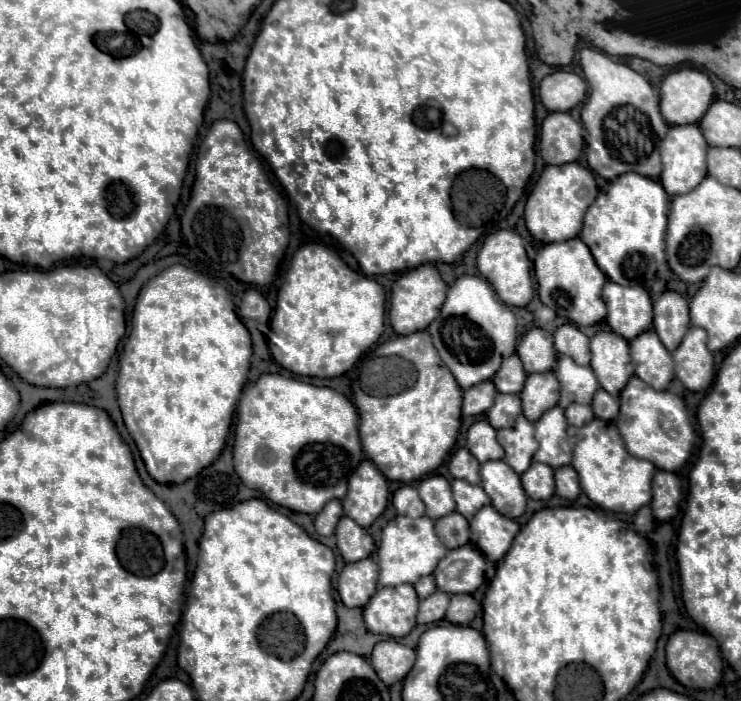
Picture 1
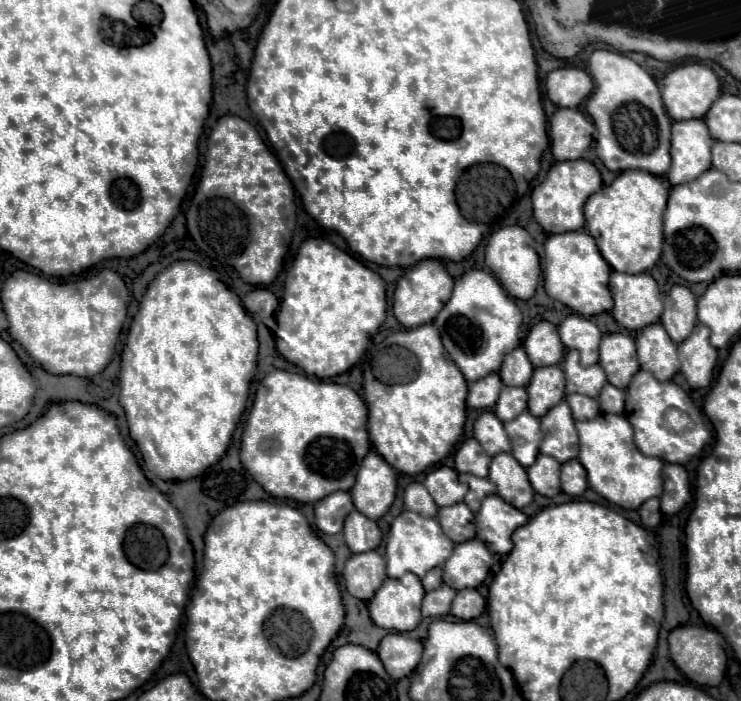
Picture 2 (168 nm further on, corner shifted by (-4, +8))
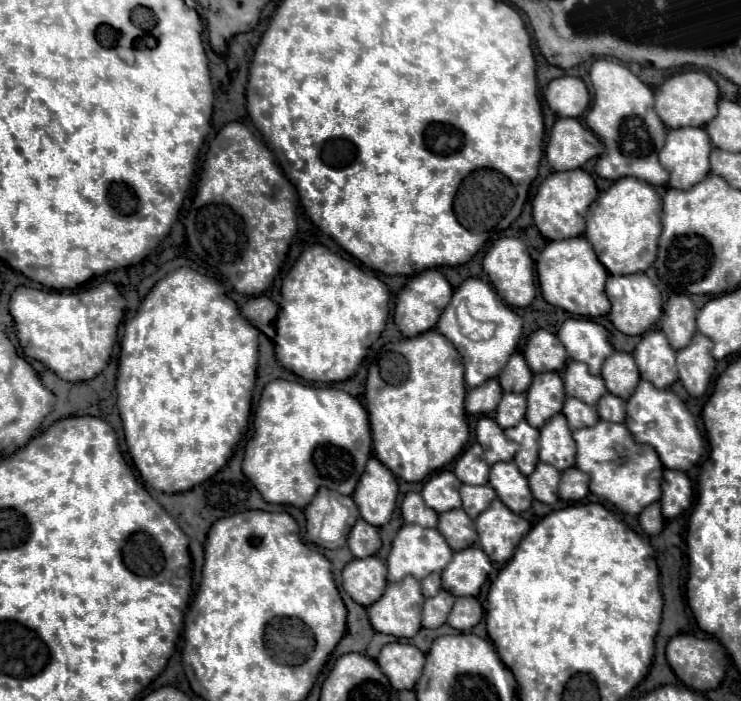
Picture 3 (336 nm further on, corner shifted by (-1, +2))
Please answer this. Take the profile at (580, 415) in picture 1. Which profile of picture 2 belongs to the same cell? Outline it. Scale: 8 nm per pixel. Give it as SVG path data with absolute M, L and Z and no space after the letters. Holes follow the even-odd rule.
M570 394L570 396L566 396L566 402L572 408L574 420L590 420L590 418L596 418L600 414L596 398L582 396L582 394Z

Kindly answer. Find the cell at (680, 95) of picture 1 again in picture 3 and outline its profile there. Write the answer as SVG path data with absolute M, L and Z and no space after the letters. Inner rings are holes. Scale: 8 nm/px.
M683 72L665 80L655 88L655 112L667 128L685 128L685 126L705 126L713 116L717 116L719 88L705 72Z

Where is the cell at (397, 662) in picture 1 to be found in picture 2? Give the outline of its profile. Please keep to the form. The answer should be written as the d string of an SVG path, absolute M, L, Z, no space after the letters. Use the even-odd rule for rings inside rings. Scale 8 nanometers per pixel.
M386 634L378 646L378 658L394 680L410 676L422 656L422 644L404 634Z

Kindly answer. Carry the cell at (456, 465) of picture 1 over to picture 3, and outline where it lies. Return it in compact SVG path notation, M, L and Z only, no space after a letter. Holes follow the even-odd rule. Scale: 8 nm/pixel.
M471 444L463 450L455 462L455 476L463 484L487 484L489 466L483 460L483 448L479 444Z

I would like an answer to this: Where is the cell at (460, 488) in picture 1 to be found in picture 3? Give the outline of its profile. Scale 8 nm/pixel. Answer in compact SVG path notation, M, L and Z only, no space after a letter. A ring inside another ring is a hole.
M461 484L461 500L463 500L463 510L469 512L469 518L477 518L485 508L489 508L491 500L495 500L497 494L495 490L485 484L485 486L469 486Z

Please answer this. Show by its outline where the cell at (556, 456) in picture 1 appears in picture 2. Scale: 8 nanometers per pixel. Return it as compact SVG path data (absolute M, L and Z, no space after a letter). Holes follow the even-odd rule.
M566 400L548 410L540 424L544 432L544 440L540 444L542 454L556 458L558 462L566 462L578 456L578 432Z

